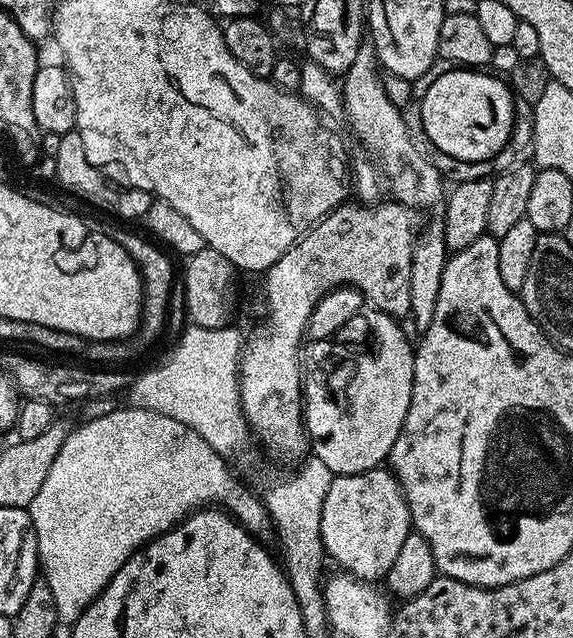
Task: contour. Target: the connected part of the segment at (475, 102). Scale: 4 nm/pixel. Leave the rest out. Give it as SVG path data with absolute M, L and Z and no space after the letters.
M455 66L447 71L451 72L441 73L424 90L419 104L419 120L428 145L471 164L492 160L507 144L515 121L515 100L510 87L487 70Z

